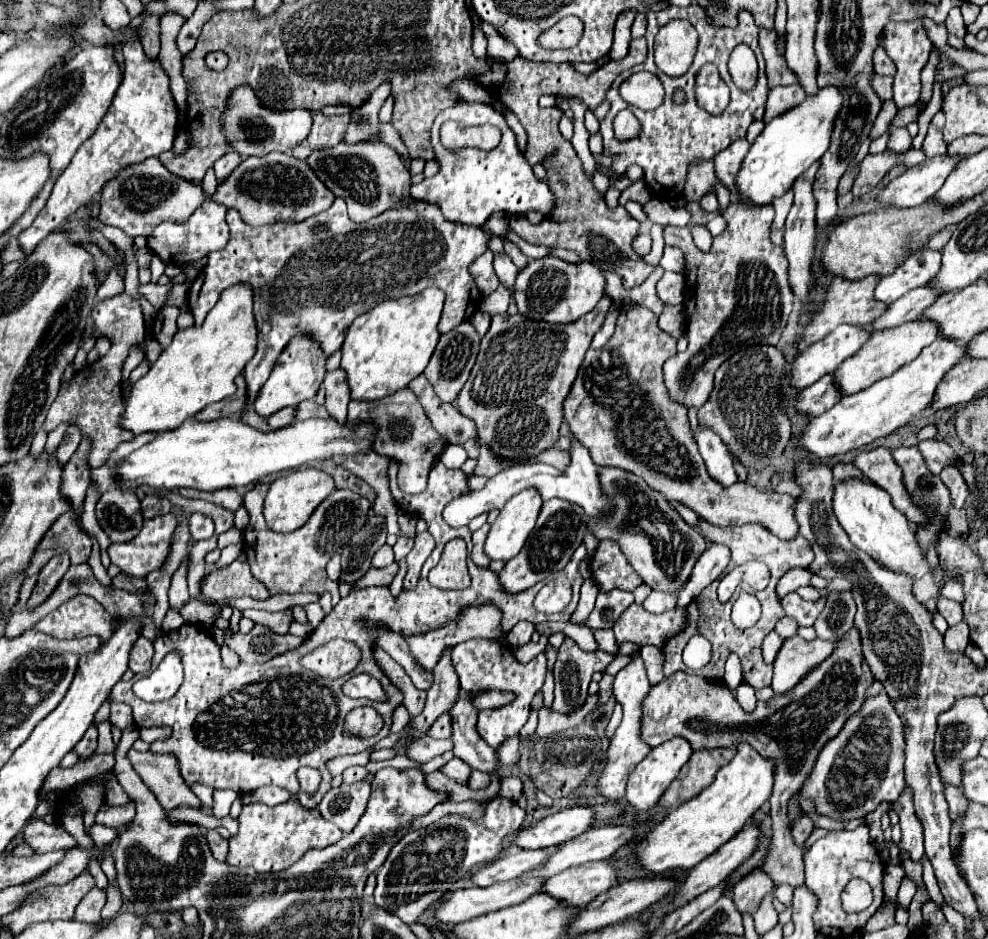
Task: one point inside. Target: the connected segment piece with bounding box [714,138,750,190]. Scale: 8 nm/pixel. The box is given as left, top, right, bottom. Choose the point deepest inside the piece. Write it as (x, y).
(728, 161)

